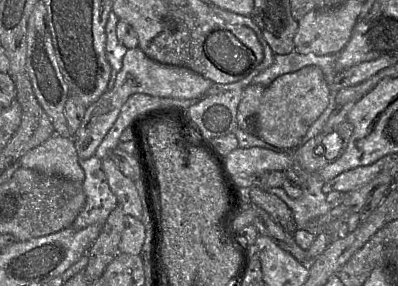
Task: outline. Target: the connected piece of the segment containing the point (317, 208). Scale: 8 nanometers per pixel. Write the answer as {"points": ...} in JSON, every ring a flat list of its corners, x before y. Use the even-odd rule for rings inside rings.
{"points":[[316,173,302,175,301,190,299,198,291,198,280,187,264,189,286,203,293,214,297,229,306,229,311,226,313,219,329,212,333,207,341,203,341,198,334,204,327,202,326,194,322,191,324,182]]}

